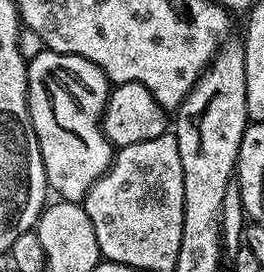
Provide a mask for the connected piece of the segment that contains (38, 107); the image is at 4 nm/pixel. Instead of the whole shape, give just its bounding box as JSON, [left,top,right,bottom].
[27,94,112,200]

